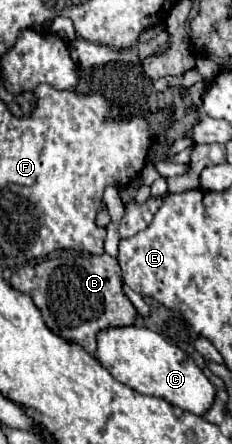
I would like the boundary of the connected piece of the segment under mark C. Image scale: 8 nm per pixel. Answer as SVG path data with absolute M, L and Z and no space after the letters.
M112 327L108 331L100 331L98 335L98 361L112 373L112 377L130 389L142 395L160 397L188 413L204 415L216 397L216 387L202 373L202 369L194 363L190 355L186 355L176 345L168 343L162 335L150 331L148 327Z

